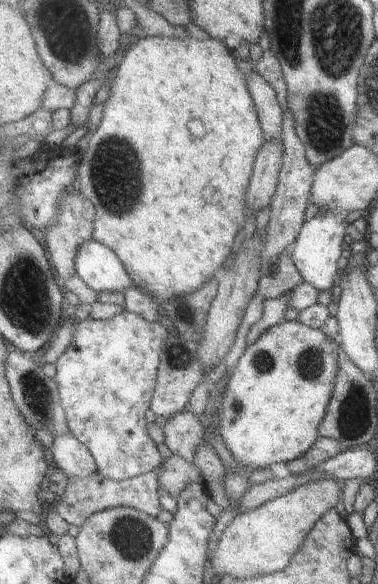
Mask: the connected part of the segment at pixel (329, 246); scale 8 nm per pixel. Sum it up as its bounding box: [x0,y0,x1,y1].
[291,211,350,290]

